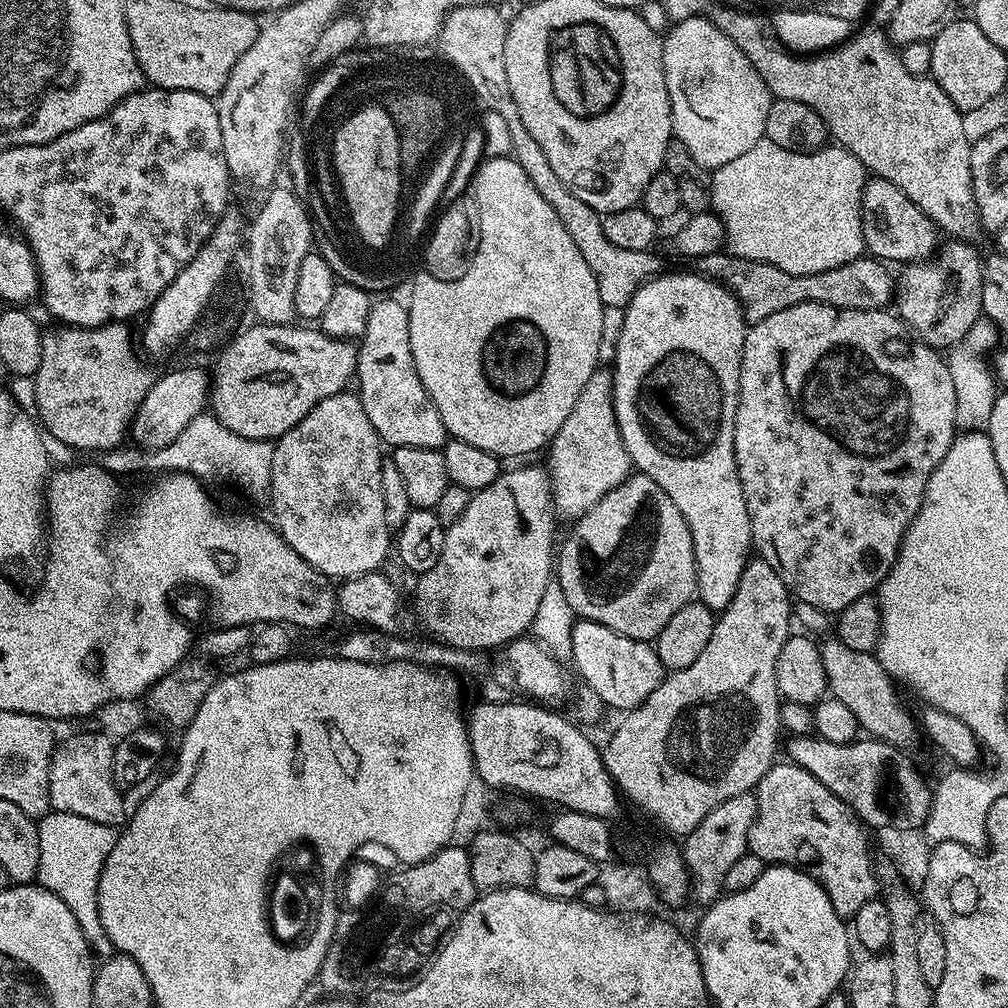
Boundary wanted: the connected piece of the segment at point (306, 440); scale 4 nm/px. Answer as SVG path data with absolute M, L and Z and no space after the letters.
M345 390L318 402L298 426L282 434L274 445L270 499L280 537L314 570L333 581L343 582L377 571L388 552L390 556L390 533L382 502L382 441L370 418L366 418L359 395Z

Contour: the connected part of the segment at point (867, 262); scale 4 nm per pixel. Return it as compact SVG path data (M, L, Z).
M721 250L709 256L699 257L694 264L695 271L711 280L719 280L722 287L730 290L740 303L744 312L745 325L751 326L778 314L778 310L790 310L790 306L799 304L825 304L835 308L850 310L887 309L894 300L894 272L885 261L865 254L834 270L822 270L822 274L786 274L770 262L758 262L733 256L727 250Z

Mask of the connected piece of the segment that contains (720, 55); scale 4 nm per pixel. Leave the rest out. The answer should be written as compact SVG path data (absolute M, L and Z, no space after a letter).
M703 16L675 21L663 37L662 66L670 98L672 135L698 162L715 170L746 154L750 146L765 139L766 114L770 114L772 91L758 78L746 54L705 20Z

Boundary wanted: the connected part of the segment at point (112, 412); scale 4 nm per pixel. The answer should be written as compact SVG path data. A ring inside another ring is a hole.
M113 322L103 324L97 328L73 328L71 326L56 326L53 332L50 330L44 332L42 338L42 366L38 366L35 374L36 382L36 407L35 413L38 415L39 423L43 429L50 434L54 434L54 438L58 438L61 442L66 442L66 446L70 446L77 453L93 452L99 454L110 451L111 448L119 448L129 439L132 420L136 417L136 412L142 406L142 402L146 398L146 394L150 390L154 381L154 372L151 372L144 364L136 361L136 356L132 353L132 336L128 333L129 325L124 322Z

